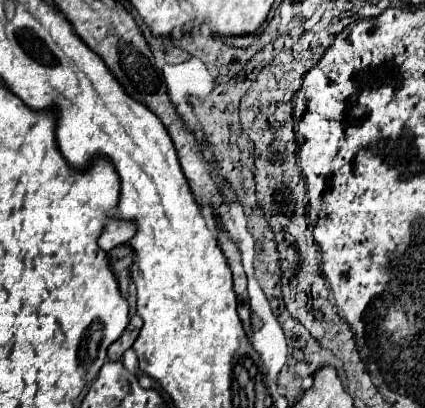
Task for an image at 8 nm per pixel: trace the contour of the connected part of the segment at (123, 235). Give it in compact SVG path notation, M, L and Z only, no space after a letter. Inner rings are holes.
M110 219L108 225L104 227L104 233L100 235L100 249L110 251L120 243L126 243L132 239L136 233L136 223L134 221L124 221L124 219Z

